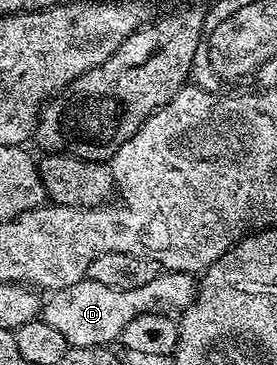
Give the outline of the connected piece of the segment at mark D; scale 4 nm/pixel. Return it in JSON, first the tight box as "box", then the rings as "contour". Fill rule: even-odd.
{"box":[40,270,198,348],"contour":[[[162,270],[155,278],[151,278],[151,282],[147,282],[147,286],[139,286],[139,290],[115,290],[86,278],[75,282],[75,286],[63,286],[49,292],[41,305],[40,319],[46,320],[55,330],[60,330],[71,348],[100,348],[120,341],[127,322],[139,314],[184,312],[191,306],[198,291],[198,281],[191,272]]]}

